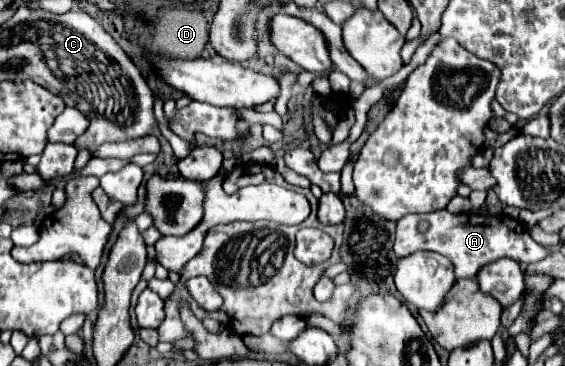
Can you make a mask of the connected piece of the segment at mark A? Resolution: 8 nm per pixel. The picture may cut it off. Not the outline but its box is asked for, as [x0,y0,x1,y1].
[395,210,549,278]

